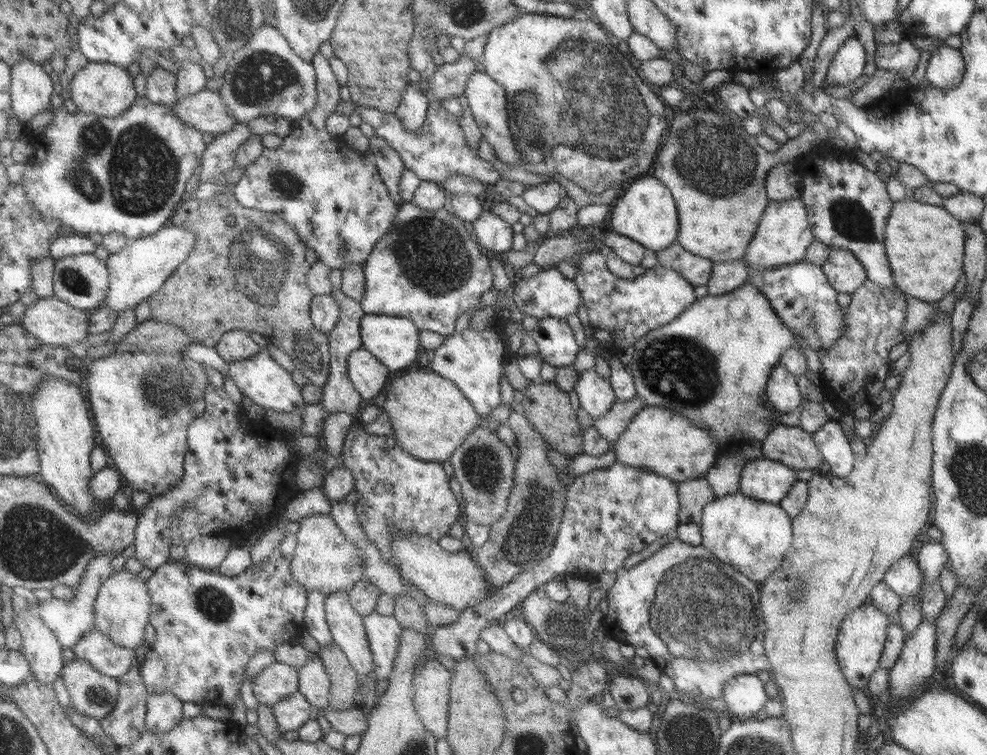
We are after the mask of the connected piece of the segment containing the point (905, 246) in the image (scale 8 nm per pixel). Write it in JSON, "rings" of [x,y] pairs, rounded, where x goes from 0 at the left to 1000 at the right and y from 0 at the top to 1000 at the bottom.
{"rings":[[[921,257],[911,268],[904,268],[895,323],[907,381],[937,401],[955,395],[974,366],[976,321],[976,294],[964,286],[955,274],[929,268]]]}

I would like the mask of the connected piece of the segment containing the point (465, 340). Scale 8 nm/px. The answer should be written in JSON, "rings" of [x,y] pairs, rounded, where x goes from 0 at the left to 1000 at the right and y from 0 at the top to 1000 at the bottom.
{"rings":[[[505,425],[487,438],[473,434],[468,441],[455,444],[441,462],[440,474],[434,486],[449,501],[461,506],[487,550],[499,548],[510,532],[508,501],[513,493],[516,474],[521,472],[514,464],[514,450],[510,449],[508,441],[512,429]]]}

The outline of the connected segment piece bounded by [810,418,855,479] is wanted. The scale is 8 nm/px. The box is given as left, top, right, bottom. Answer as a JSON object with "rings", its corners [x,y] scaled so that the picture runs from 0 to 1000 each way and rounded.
{"rings":[[[842,554],[821,576],[833,609],[842,619],[840,628],[857,634],[864,623],[866,605],[850,558]]]}

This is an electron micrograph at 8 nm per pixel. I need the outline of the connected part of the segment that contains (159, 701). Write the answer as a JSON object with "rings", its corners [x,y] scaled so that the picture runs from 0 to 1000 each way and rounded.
{"rings":[[[157,918],[150,927],[148,964],[166,972],[185,954],[185,928],[177,918]]]}

